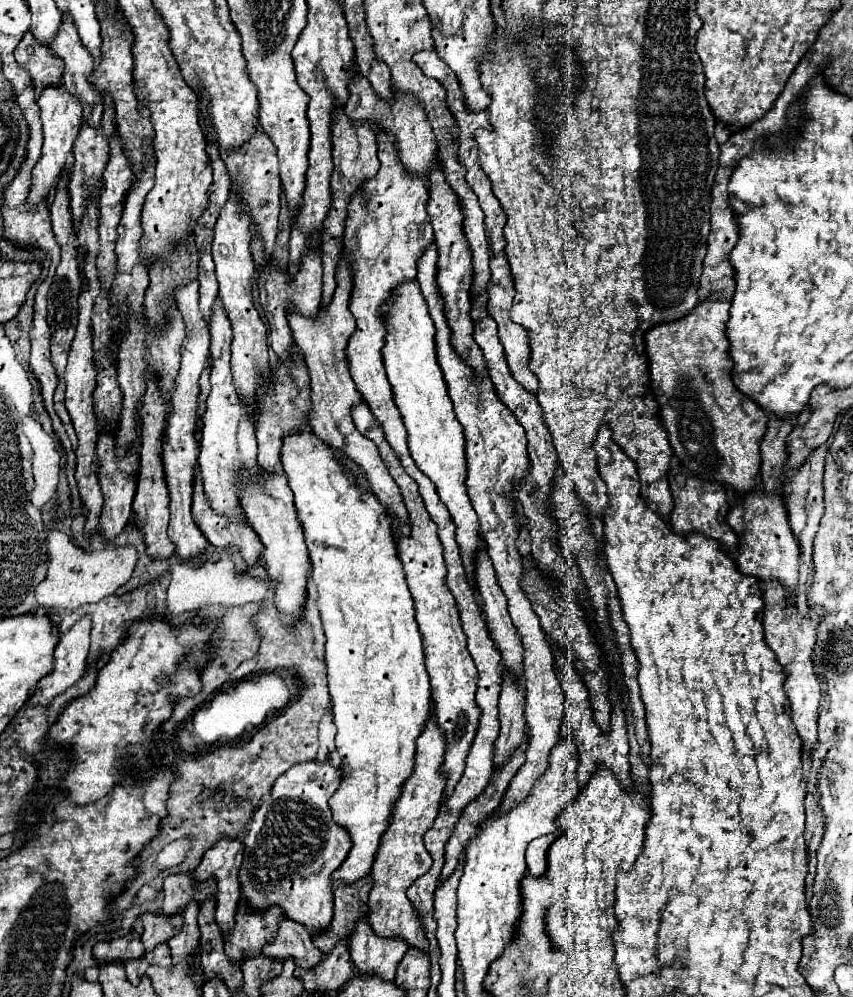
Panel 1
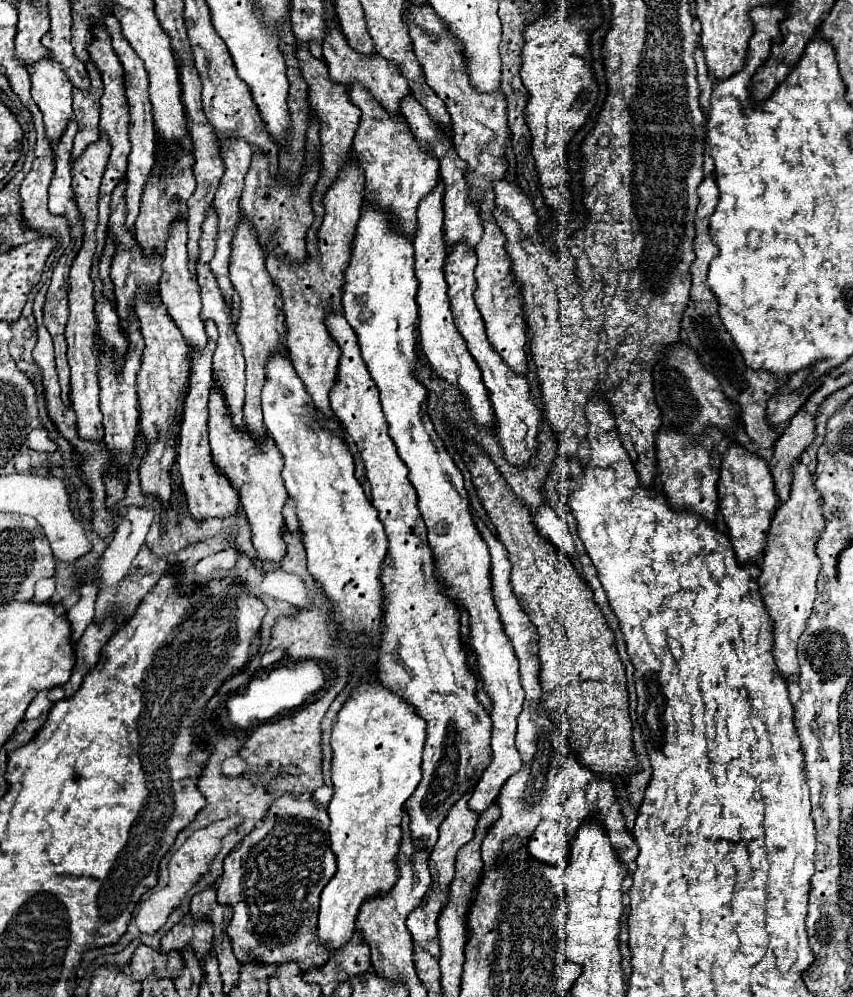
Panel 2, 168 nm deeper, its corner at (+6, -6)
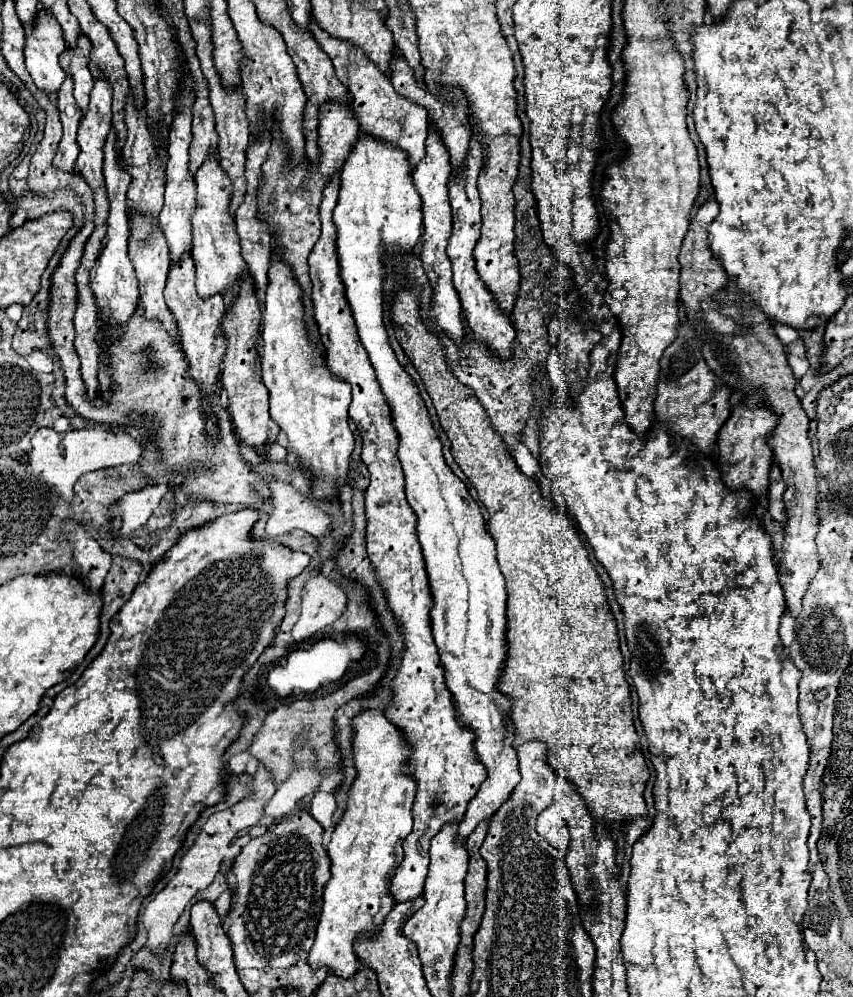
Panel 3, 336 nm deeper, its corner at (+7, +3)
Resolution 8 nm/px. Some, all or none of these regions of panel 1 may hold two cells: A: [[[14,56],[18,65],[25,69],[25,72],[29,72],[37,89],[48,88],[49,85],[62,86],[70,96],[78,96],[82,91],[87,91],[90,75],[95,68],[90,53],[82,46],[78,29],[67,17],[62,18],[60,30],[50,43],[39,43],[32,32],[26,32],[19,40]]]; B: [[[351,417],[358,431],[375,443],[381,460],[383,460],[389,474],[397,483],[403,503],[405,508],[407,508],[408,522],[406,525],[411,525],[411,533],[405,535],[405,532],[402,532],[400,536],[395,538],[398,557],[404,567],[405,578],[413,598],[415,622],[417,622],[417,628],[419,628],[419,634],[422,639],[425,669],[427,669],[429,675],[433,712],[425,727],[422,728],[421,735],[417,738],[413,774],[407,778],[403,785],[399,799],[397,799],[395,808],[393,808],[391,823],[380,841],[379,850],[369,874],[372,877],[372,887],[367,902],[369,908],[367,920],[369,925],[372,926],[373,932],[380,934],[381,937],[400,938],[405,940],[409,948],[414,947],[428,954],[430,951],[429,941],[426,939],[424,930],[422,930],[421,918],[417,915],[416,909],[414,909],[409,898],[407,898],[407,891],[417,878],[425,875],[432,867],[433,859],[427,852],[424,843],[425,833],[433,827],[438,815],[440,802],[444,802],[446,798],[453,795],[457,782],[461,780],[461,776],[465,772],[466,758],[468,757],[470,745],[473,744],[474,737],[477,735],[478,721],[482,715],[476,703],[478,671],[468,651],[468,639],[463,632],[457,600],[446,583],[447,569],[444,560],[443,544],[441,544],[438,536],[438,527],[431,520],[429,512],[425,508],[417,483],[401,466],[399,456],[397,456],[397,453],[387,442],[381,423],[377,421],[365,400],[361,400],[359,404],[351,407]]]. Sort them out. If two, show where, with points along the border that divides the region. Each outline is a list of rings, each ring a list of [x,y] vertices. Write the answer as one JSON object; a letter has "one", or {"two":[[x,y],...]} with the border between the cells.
{"A":{"two":[[49,43],[48,46],[62,62],[60,79],[62,85]]},"B":{"two":[[433,712],[436,723],[443,731],[445,744],[439,770],[445,777],[441,801]]}}

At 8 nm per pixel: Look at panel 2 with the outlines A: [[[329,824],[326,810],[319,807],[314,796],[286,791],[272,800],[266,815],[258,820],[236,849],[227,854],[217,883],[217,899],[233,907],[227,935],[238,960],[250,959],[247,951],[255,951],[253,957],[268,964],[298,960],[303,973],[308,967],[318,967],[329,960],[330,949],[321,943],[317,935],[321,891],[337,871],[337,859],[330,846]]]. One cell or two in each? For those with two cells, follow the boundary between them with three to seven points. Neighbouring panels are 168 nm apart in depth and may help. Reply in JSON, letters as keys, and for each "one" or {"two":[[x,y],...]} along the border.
{"A":"one"}

